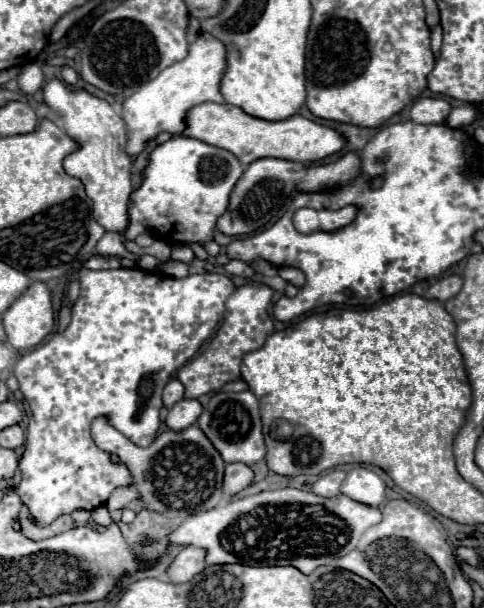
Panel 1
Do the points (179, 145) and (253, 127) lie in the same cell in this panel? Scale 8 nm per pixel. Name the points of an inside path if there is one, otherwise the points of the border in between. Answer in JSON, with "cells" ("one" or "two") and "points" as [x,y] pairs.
{"cells":"two","points":[[183,134],[196,137],[198,140],[206,142],[206,144],[232,152],[245,166]]}

